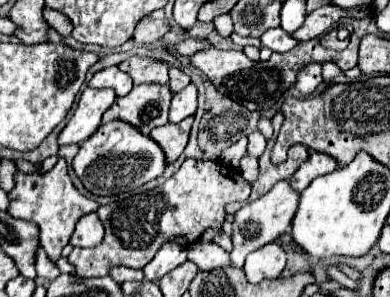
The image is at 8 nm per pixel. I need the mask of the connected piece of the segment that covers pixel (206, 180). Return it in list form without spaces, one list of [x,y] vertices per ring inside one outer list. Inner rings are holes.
[[[188,158],[162,186],[128,200],[116,200],[112,204],[100,206],[98,216],[106,228],[104,240],[94,248],[74,248],[68,258],[76,266],[76,272],[84,278],[106,276],[112,266],[144,268],[162,244],[174,242],[186,248],[194,244],[208,228],[220,228],[226,218],[226,204],[244,202],[248,196],[250,184],[238,170],[222,172],[218,162]],[[112,228],[120,228],[120,236]]]

